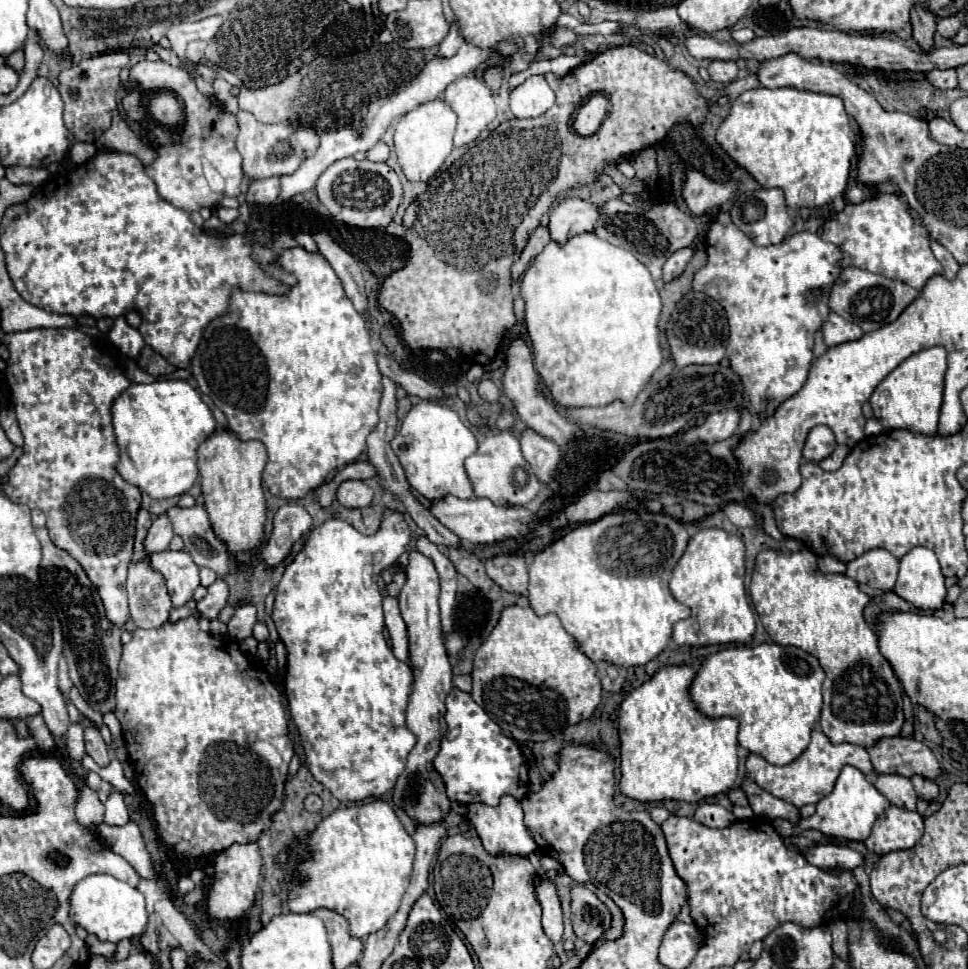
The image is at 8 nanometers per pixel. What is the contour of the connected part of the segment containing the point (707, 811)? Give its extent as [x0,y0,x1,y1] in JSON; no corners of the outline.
[693,803,737,829]

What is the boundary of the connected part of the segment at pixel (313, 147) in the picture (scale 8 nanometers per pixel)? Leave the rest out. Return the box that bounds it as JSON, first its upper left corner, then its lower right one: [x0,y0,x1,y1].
[237,111,319,179]

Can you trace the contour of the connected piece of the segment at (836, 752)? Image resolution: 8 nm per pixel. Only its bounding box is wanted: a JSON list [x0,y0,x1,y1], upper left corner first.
[747,729,875,807]

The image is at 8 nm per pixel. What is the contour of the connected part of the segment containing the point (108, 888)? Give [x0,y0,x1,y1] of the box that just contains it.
[69,875,147,941]

